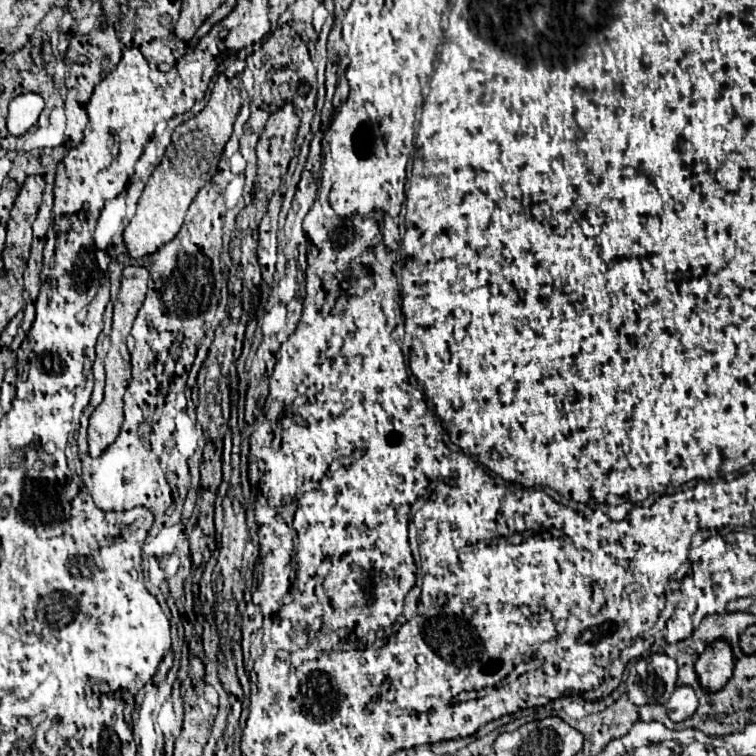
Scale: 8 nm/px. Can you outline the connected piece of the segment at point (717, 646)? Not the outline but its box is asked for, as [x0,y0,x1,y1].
[696,640,734,692]

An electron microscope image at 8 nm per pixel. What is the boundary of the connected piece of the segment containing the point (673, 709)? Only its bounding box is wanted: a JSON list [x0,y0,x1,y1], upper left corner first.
[666,686,698,722]

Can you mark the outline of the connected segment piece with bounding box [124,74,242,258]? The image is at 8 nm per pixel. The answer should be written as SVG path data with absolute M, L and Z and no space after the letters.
M220 74L216 78L216 84L212 88L212 96L206 108L198 116L190 118L188 122L180 124L174 130L172 144L166 150L162 164L152 172L150 180L146 182L146 188L138 200L136 214L124 230L124 244L132 258L154 254L160 246L174 240L174 236L178 234L184 222L188 206L196 198L198 190L204 184L208 184L216 174L222 150L230 140L232 126L236 122L240 106L242 106L242 100L238 90L226 80L224 74Z

